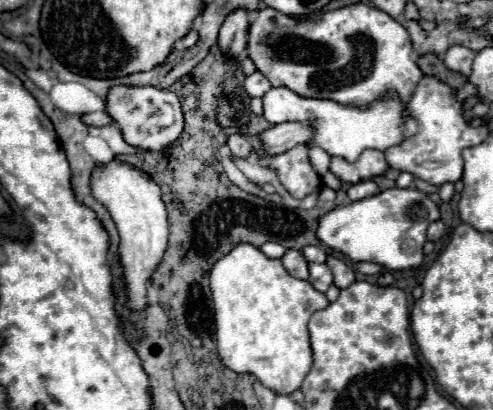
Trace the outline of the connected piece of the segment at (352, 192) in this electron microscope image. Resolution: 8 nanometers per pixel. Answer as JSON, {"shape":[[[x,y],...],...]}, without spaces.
{"shape":[[[362,180],[358,184],[352,184],[348,188],[348,198],[350,200],[362,200],[362,198],[368,198],[368,196],[374,196],[378,192],[378,186],[374,180]]]}

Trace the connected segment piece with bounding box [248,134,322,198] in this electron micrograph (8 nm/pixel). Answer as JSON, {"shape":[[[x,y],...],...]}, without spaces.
{"shape":[[[258,134],[254,136],[248,136],[250,142],[252,142],[252,148],[254,152],[258,154],[260,158],[260,164],[274,170],[280,184],[288,190],[288,194],[292,198],[304,198],[316,190],[320,190],[322,186],[322,180],[320,176],[314,172],[310,160],[308,160],[308,146],[306,144],[298,144],[282,154],[276,154],[276,156],[270,156]]]}

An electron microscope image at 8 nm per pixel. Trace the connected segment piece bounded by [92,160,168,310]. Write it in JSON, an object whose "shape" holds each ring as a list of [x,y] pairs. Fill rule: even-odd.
{"shape":[[[112,160],[92,172],[92,194],[108,208],[112,220],[116,222],[116,228],[120,232],[118,254],[124,266],[124,278],[130,296],[128,306],[140,310],[148,304],[146,280],[152,276],[154,268],[162,260],[168,244],[168,222],[166,208],[160,198],[160,186],[152,178],[146,178],[146,174],[132,164]]]}

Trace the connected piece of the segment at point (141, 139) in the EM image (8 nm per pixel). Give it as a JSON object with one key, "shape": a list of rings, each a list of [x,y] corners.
{"shape":[[[114,86],[108,92],[106,106],[108,114],[120,126],[124,140],[134,148],[144,148],[152,152],[162,150],[164,146],[172,144],[184,128],[180,100],[170,90],[158,90],[154,86]]]}

